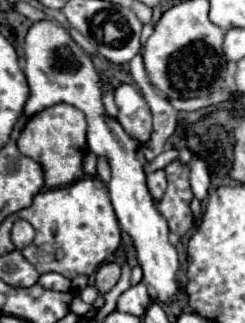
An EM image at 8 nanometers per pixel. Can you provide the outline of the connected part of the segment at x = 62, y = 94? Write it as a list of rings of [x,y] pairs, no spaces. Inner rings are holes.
[[[38,21],[30,27],[26,35],[26,79],[30,87],[30,97],[24,105],[24,115],[32,117],[40,113],[46,107],[52,107],[56,103],[68,103],[76,109],[80,109],[86,115],[88,123],[88,149],[94,155],[102,155],[108,159],[112,167],[112,179],[108,185],[110,199],[118,217],[120,227],[132,237],[138,263],[144,271],[144,283],[150,285],[156,291],[156,297],[164,305],[172,305],[174,297],[180,293],[180,281],[176,279],[178,273],[178,253],[168,241],[168,223],[158,213],[148,187],[146,187],[146,175],[142,171],[146,157],[142,153],[140,143],[136,143],[132,137],[124,133],[118,121],[110,119],[102,105],[102,81],[94,69],[92,59],[80,49],[66,29],[54,25],[54,21]]]

